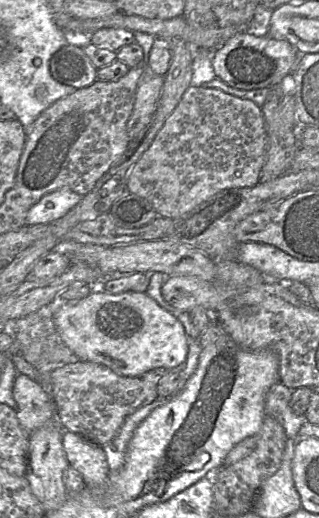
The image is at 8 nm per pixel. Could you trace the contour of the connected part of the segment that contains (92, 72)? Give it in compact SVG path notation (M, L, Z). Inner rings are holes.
M79 44L64 45L50 59L50 73L57 82L76 89L97 80L97 68Z

